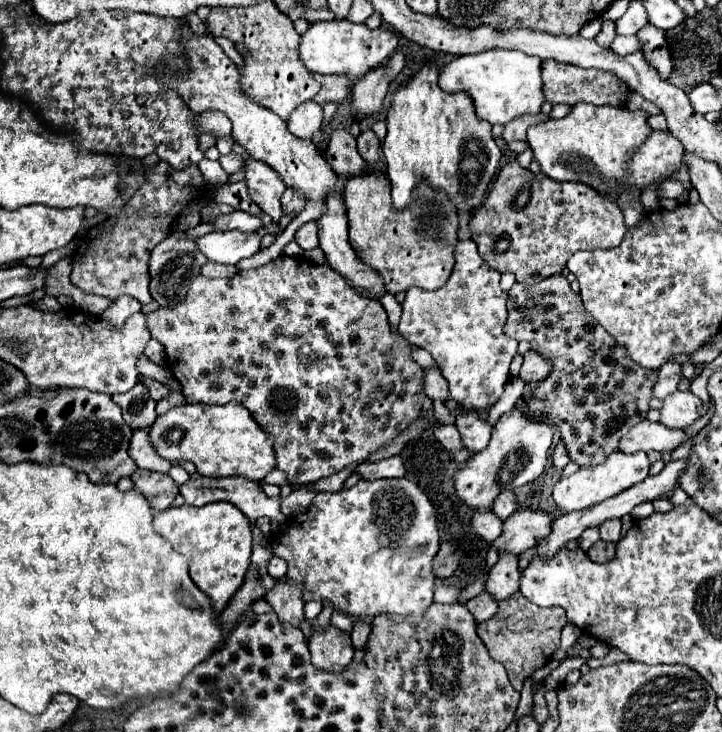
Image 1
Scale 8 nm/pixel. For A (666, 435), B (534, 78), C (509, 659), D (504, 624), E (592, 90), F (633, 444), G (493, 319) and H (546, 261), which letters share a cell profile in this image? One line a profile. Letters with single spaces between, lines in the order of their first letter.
A F
B
C D
E
G
H

